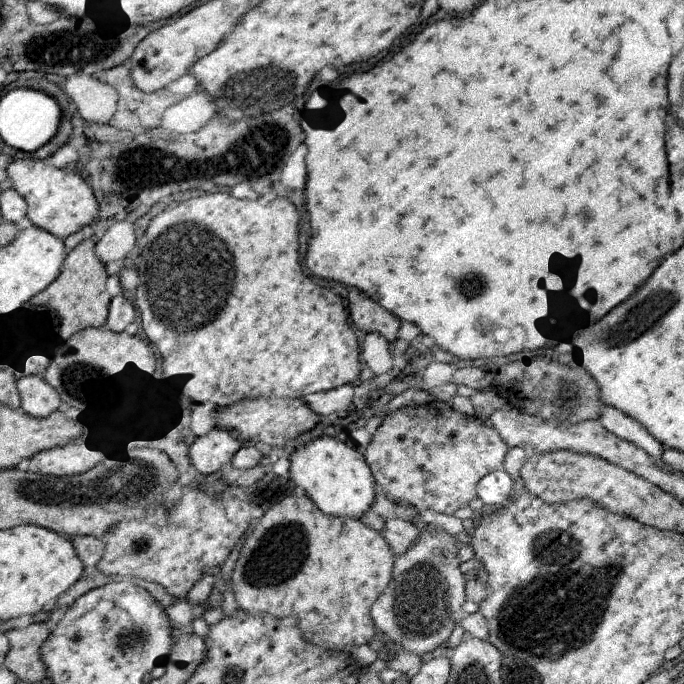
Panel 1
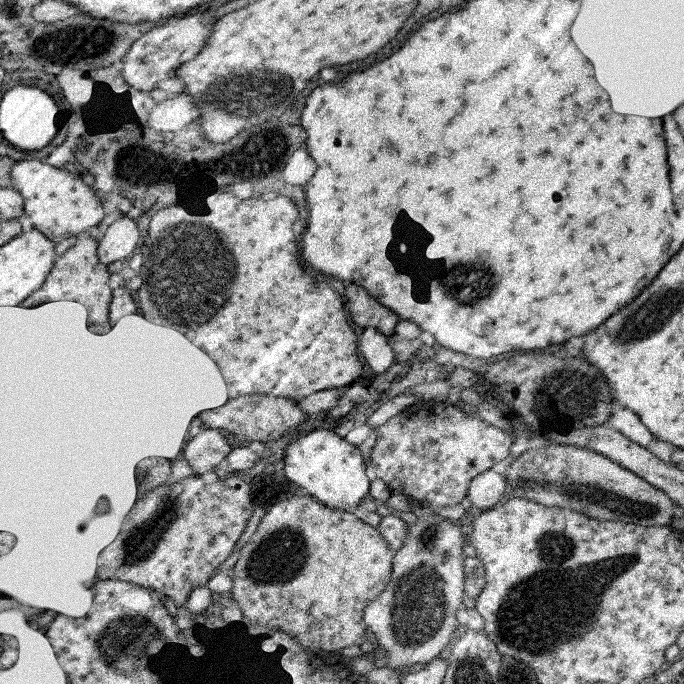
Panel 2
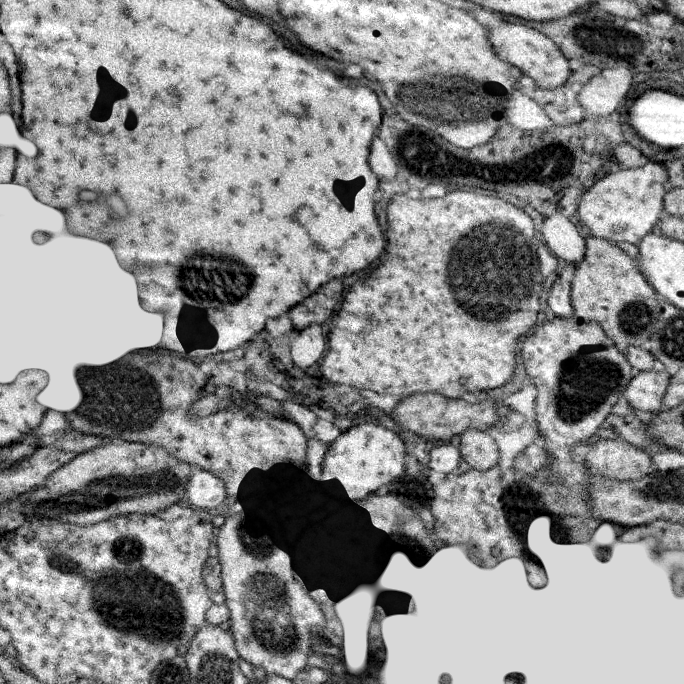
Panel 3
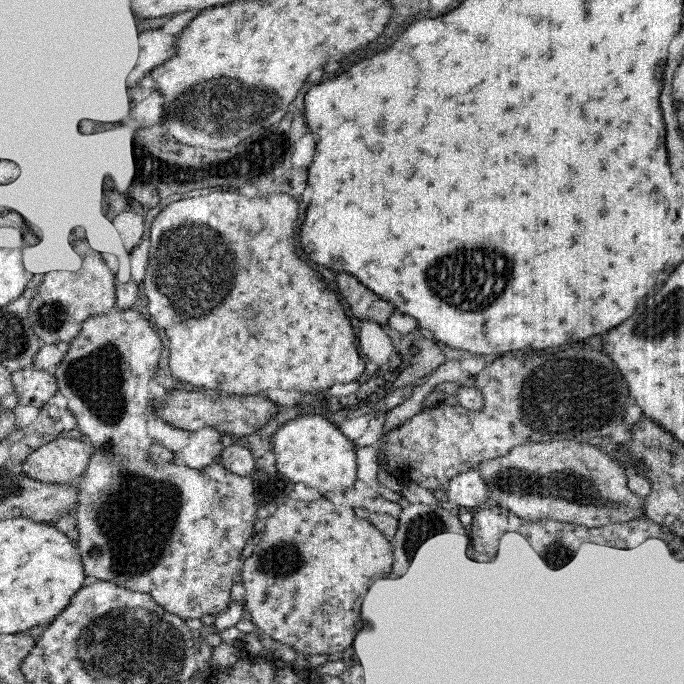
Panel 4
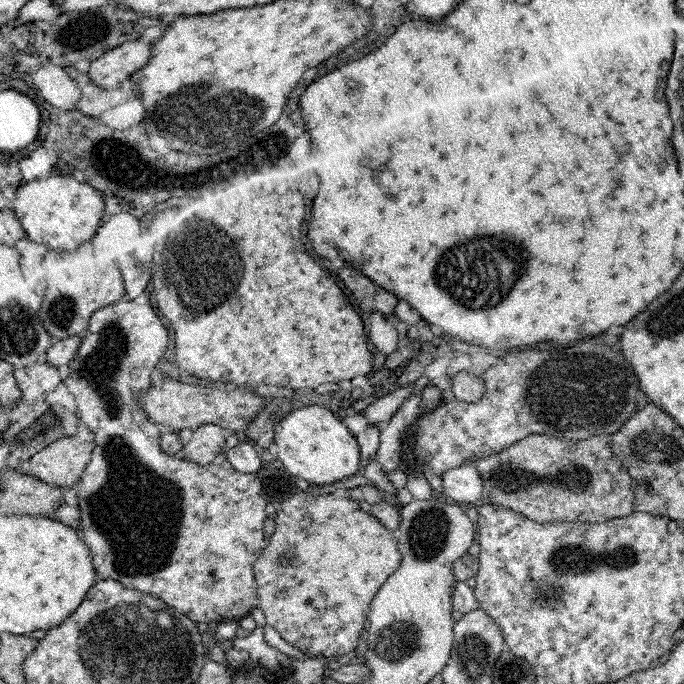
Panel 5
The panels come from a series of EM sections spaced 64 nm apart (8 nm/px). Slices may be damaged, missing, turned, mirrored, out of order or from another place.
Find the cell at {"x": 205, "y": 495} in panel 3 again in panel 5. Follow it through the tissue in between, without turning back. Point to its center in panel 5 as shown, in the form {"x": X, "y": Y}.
{"x": 463, "y": 484}

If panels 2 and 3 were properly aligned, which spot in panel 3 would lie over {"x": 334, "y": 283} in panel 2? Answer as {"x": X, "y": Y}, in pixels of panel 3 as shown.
{"x": 349, "y": 283}

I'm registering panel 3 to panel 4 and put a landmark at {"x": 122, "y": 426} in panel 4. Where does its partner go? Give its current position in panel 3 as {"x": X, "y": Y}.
{"x": 561, "y": 426}

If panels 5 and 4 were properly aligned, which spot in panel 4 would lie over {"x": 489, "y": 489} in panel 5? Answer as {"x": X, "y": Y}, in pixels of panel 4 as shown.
{"x": 482, "y": 492}

